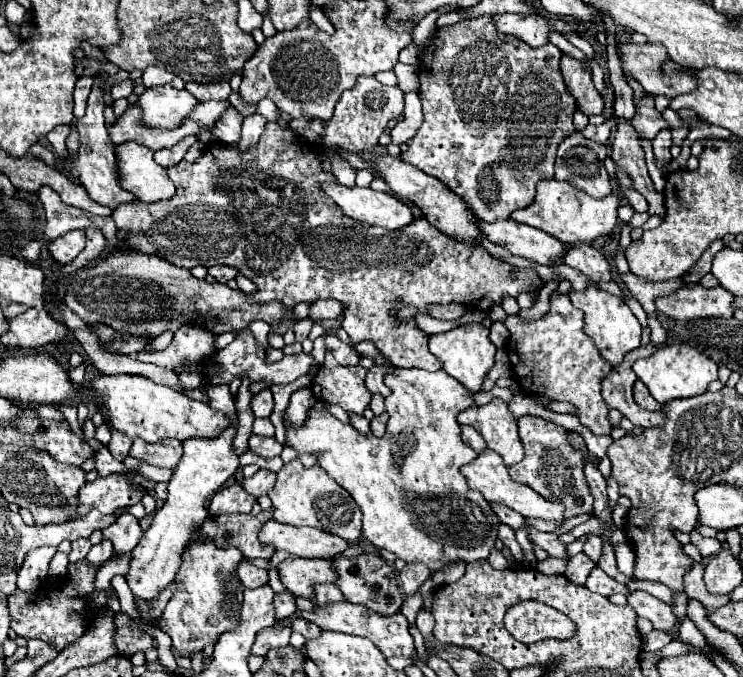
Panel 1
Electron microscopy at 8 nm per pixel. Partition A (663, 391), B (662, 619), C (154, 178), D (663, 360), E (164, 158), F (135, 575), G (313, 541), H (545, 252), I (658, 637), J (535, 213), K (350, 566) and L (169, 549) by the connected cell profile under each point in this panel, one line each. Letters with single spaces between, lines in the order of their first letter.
A D
B
C
E
F L
G
H
I
J
K

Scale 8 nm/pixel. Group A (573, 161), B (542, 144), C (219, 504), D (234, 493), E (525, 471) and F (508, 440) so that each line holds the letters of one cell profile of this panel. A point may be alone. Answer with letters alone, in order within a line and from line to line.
A
B
C D
E
F

